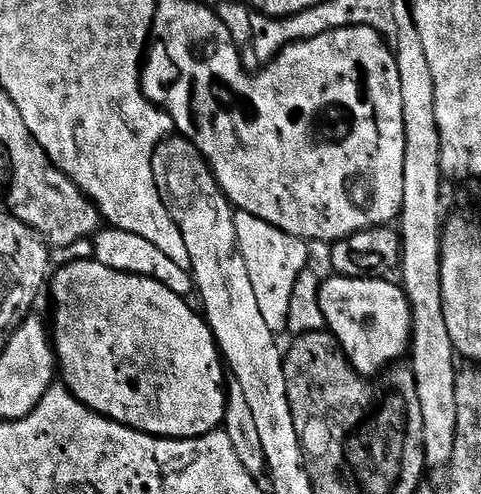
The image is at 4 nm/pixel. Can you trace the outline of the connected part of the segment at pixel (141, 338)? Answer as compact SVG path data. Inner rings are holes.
M95 259L57 268L50 281L50 293L51 289L56 304L54 348L58 373L86 408L151 437L201 437L223 426L228 395L220 348L207 320L197 310L196 314L185 298L153 277L110 271Z

